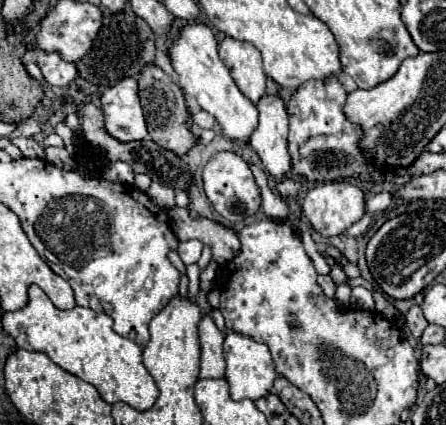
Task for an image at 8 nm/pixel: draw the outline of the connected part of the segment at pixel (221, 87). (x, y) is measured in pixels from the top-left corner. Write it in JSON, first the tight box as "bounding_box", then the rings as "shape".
{"bounding_box":[169,23,259,143],"shape":[[[193,23],[187,25],[179,39],[171,45],[169,51],[173,69],[179,73],[183,91],[189,93],[191,97],[197,99],[201,109],[205,109],[209,115],[215,117],[215,121],[221,125],[221,131],[227,139],[231,141],[241,141],[247,143],[249,137],[253,135],[257,121],[259,121],[259,111],[257,107],[239,91],[235,81],[229,75],[229,69],[217,55],[217,41],[213,37],[213,31],[207,25]]]}

